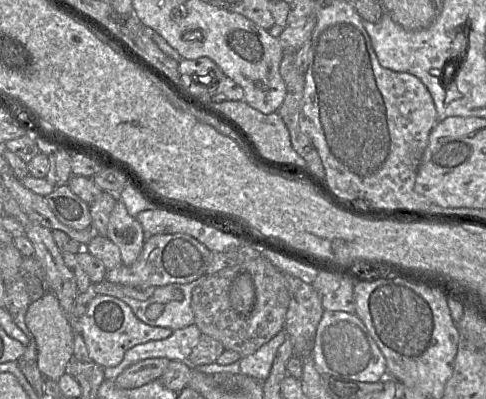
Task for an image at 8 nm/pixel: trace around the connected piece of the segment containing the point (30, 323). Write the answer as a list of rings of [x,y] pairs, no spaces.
[[[52,291],[29,306],[25,315],[25,323],[36,341],[39,370],[43,375],[58,382],[60,377],[68,371],[69,363],[74,358],[75,331],[62,312],[59,301]]]

